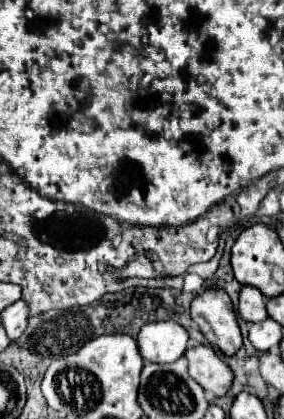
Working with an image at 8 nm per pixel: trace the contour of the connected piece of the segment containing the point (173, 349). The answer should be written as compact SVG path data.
M177 322L145 324L137 336L139 352L145 362L175 362L187 350L189 334Z

